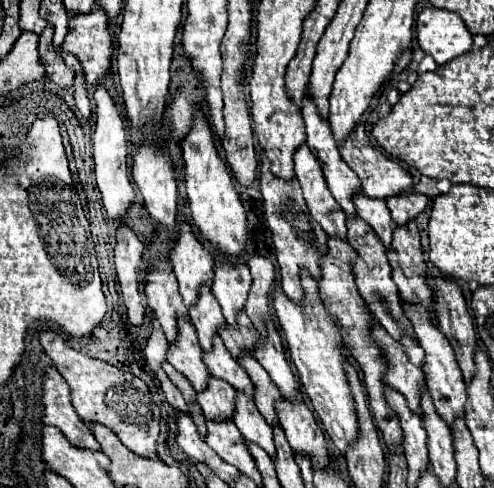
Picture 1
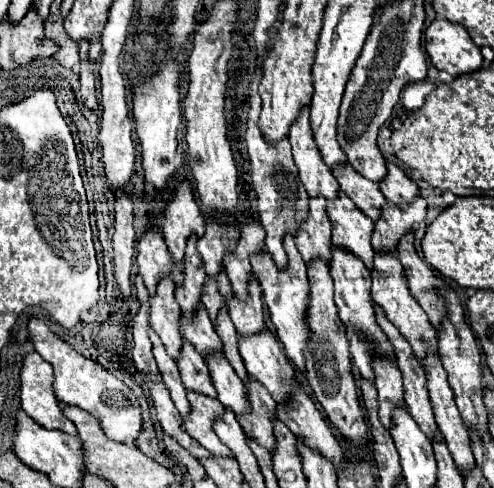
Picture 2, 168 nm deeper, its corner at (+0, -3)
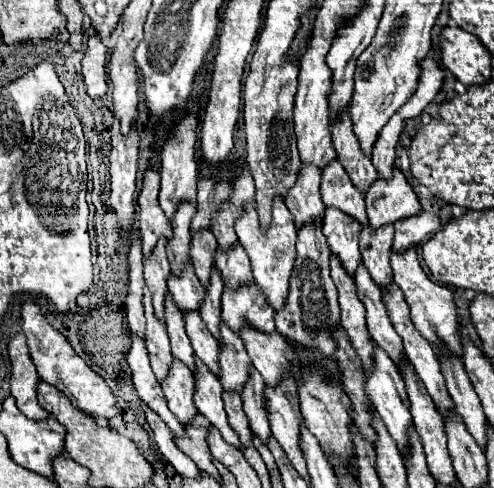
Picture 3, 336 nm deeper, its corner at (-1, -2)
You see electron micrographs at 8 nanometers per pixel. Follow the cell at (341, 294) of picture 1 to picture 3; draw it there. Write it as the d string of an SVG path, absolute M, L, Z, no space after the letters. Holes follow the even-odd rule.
M302 163L300 179L290 187L284 203L296 217L296 227L310 223L324 215L324 203L320 199L320 169L316 165Z

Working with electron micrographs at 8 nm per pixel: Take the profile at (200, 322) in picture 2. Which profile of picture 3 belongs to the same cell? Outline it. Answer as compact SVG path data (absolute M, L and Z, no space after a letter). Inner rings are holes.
M192 267L184 271L184 275L168 275L168 291L172 293L176 305L180 311L200 309L200 301L204 299L204 287L200 287L200 281L196 279L196 273Z

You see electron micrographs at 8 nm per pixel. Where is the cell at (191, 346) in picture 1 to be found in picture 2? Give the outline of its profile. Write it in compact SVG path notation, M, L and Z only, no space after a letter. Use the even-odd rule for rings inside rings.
M163 278L157 286L157 292L149 298L151 328L157 332L157 336L165 344L167 354L173 360L179 360L179 352L183 348L181 308L179 308L179 304L175 304L173 290L175 290L175 284L171 282L171 278Z

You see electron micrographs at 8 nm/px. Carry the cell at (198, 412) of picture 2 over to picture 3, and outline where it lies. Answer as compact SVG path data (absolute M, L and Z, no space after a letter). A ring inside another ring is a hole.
M180 359L172 361L172 371L168 371L168 379L162 383L162 391L166 395L170 411L178 417L180 423L192 421L192 417L198 413L194 407L194 377Z

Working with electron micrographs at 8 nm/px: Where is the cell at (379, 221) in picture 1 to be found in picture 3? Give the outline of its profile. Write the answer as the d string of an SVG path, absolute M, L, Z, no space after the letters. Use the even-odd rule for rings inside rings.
M348 107L340 111L340 119L336 119L332 125L332 141L346 173L354 185L366 193L366 189L378 179L378 173L372 165L372 157L360 151L360 141L352 131L352 119L348 119Z

